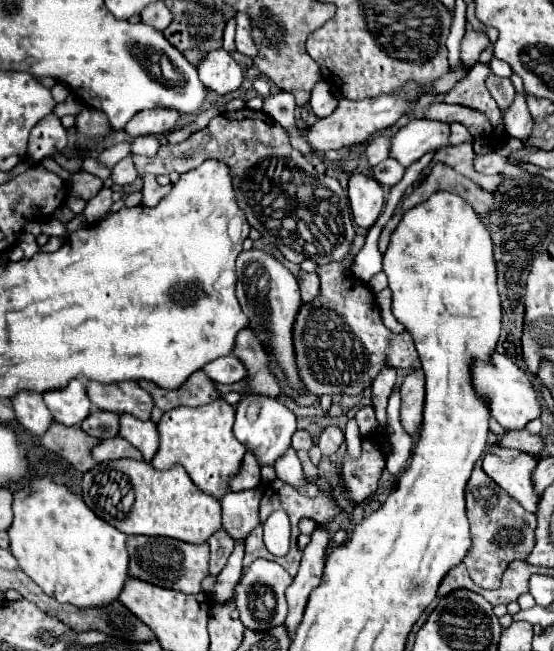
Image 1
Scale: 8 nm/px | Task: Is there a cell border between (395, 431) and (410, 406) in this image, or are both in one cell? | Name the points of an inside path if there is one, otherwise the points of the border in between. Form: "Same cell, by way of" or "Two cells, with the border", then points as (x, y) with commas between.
Two cells, with the border (400, 390), (400, 422), (403, 426), (403, 429), (409, 435), (412, 435), (415, 438)

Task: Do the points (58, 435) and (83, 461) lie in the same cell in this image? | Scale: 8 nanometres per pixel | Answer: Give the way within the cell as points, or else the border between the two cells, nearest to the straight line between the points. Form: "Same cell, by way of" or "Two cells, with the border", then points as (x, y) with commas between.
Same cell, by way of (72, 451)

